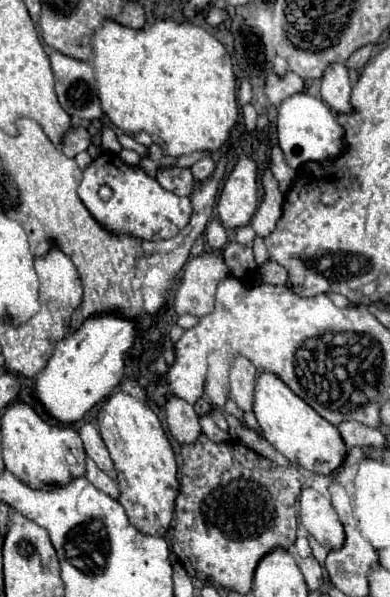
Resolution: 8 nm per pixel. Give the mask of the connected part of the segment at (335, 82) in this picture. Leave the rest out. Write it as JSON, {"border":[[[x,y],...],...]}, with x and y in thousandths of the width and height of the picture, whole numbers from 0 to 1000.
{"border":[[[846,107],[846,114],[836,114],[836,127],[826,134],[826,168],[862,184],[867,191],[903,191],[908,178],[897,174],[897,131],[892,131],[892,117],[882,107]]]}

